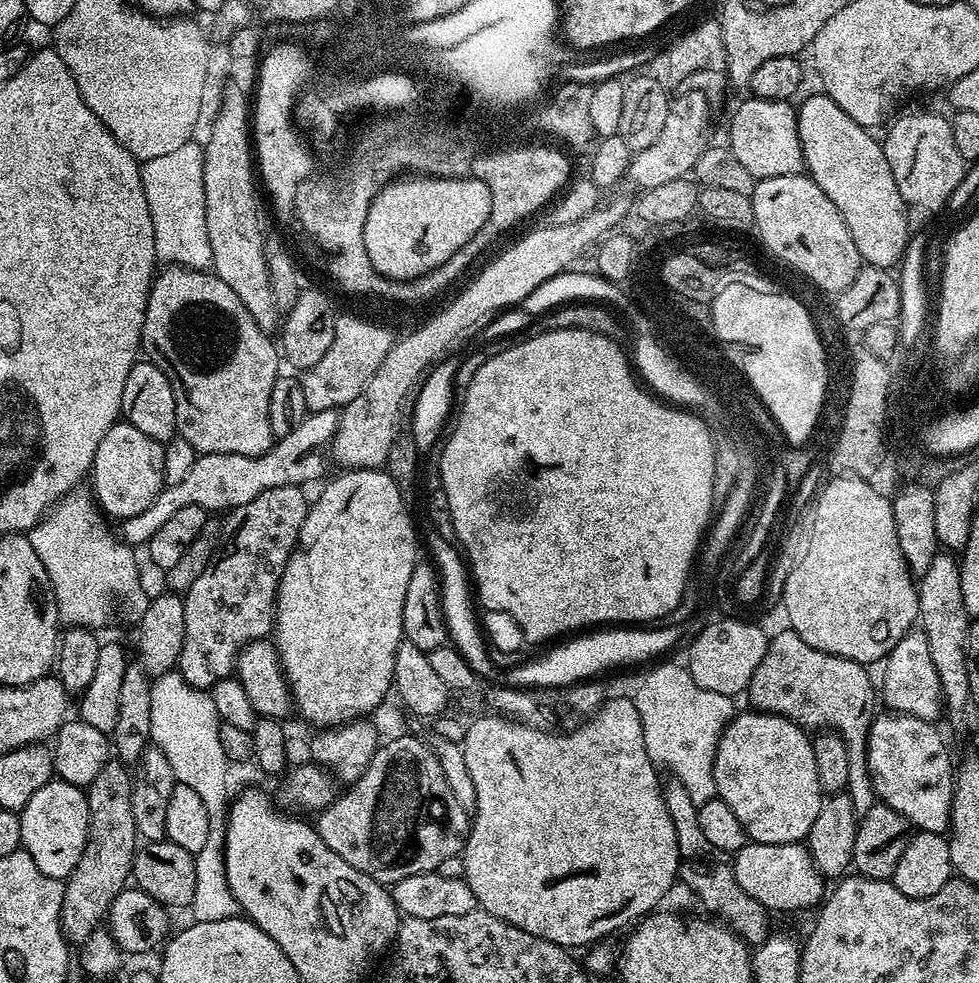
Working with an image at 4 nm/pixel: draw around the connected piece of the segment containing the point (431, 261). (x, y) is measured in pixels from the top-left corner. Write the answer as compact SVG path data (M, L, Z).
M411 174L405 180L393 179L379 190L368 207L365 226L366 252L374 270L387 280L413 282L427 277L454 253L467 249L475 236L484 231L486 218L490 218L492 195L479 178L472 180L444 180L443 175Z

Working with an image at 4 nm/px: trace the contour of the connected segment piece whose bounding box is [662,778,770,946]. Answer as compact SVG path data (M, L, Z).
M668 778L663 781L662 787L666 810L670 814L670 822L674 822L674 835L678 838L679 883L685 884L710 911L717 912L712 914L719 917L741 940L752 946L761 944L770 935L768 909L750 898L750 894L746 894L742 886L738 886L738 878L732 865L733 857L706 842L706 834L702 834L702 826L698 826L698 807L691 801L682 782Z

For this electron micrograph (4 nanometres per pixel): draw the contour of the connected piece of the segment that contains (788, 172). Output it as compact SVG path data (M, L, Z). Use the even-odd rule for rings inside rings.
M749 99L742 101L740 109L732 116L727 146L756 180L801 175L805 167L798 138L797 109L787 100Z

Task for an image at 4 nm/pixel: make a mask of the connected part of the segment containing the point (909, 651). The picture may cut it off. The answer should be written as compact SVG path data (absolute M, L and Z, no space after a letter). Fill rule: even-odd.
M923 631L907 632L887 655L886 680L882 696L888 699L893 713L913 716L923 720L939 721L940 708L945 707L942 686L938 682L938 670L934 668L934 658L930 658L930 642L926 642Z

